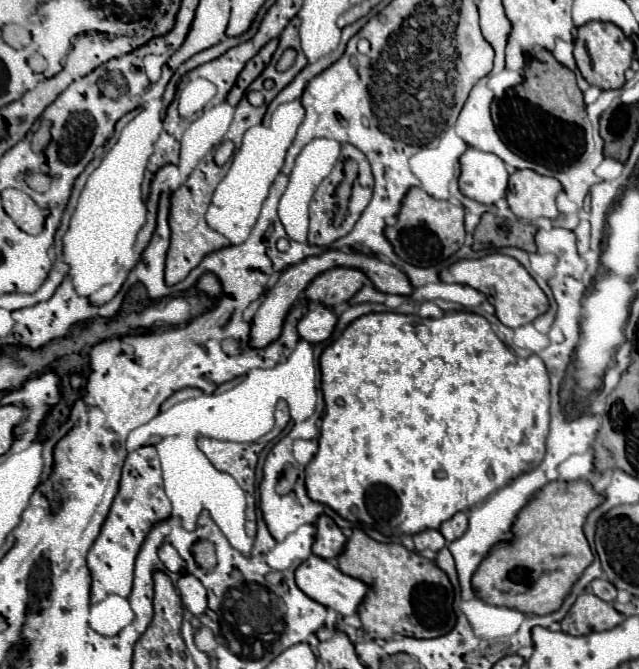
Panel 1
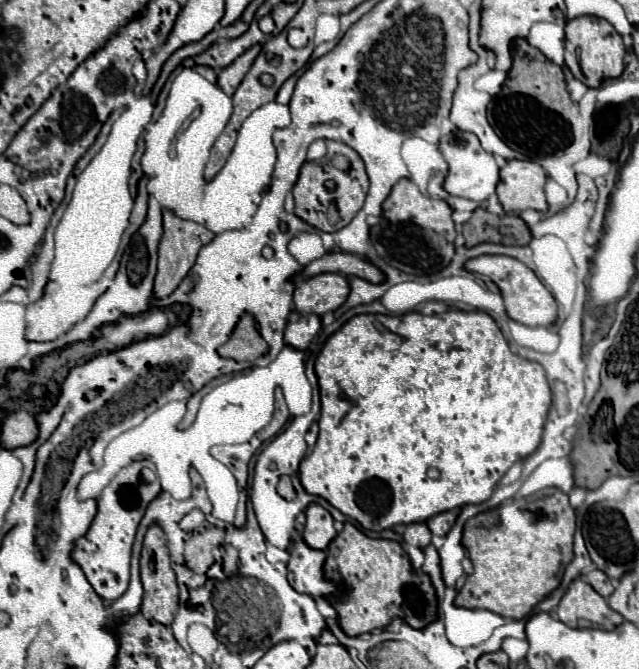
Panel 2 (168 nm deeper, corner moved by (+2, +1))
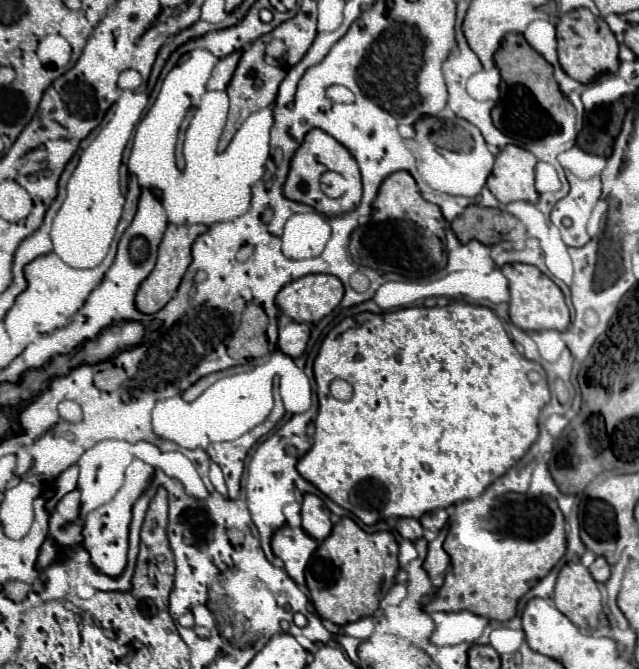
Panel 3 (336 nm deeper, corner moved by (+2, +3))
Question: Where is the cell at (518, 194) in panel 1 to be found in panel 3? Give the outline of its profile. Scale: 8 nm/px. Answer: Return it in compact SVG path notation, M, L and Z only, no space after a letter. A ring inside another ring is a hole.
M509 144L495 156L495 168L487 178L487 188L501 204L517 200L537 202L535 164L537 158L529 150Z

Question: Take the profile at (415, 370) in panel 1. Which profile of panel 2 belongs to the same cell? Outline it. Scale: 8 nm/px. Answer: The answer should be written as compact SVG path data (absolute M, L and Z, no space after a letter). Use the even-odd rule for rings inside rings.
M449 310L433 316L425 316L419 312L407 312L401 316L359 314L351 318L343 328L339 328L335 334L331 334L331 338L325 342L323 350L315 360L315 374L319 378L319 388L321 388L319 438L311 454L301 460L299 466L301 484L309 494L325 498L339 512L357 520L363 528L375 532L381 532L397 524L407 526L413 522L427 522L435 514L457 510L467 504L485 502L493 494L493 488L501 480L501 476L515 462L531 456L537 450L549 414L549 406L551 406L551 388L547 384L543 366L539 362L531 362L513 354L501 330L497 328L495 320L481 310L477 312Z

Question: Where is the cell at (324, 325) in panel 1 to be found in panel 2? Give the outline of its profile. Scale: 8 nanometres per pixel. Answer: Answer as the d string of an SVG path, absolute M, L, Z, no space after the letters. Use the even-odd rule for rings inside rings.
M303 314L297 322L289 322L285 328L285 342L297 350L305 350L315 334L321 330L321 318L317 314Z

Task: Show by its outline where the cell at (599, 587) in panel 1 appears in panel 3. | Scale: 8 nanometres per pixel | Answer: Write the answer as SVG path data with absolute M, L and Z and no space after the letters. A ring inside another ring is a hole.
M597 556L595 562L589 566L589 572L591 572L591 576L593 576L597 582L607 582L611 568L609 568L609 564L607 564L605 558Z

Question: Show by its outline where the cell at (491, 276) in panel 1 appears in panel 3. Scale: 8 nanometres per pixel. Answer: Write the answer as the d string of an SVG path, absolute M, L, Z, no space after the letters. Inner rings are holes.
M507 264L501 268L501 272L509 280L511 300L509 300L509 316L517 328L523 332L537 332L537 330L557 330L563 332L569 328L569 308L565 304L565 296L559 290L559 286L545 276L539 268L529 264Z

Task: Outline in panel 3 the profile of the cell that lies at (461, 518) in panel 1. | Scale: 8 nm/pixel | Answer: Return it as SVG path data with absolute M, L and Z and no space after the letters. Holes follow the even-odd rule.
M441 508L439 510L433 510L433 512L427 512L427 514L423 514L419 518L419 522L421 522L423 528L433 530L433 532L439 532L445 526L445 522L447 522L447 512L441 510Z

